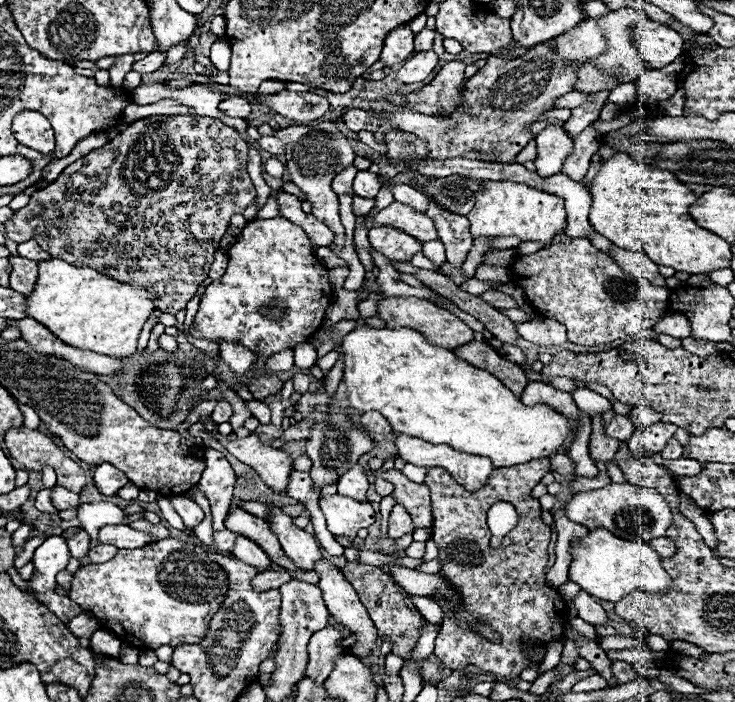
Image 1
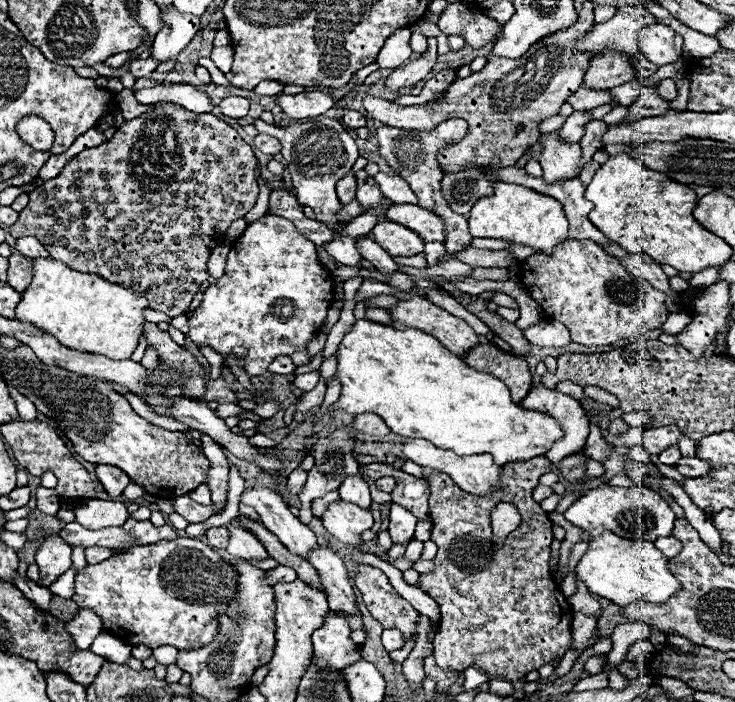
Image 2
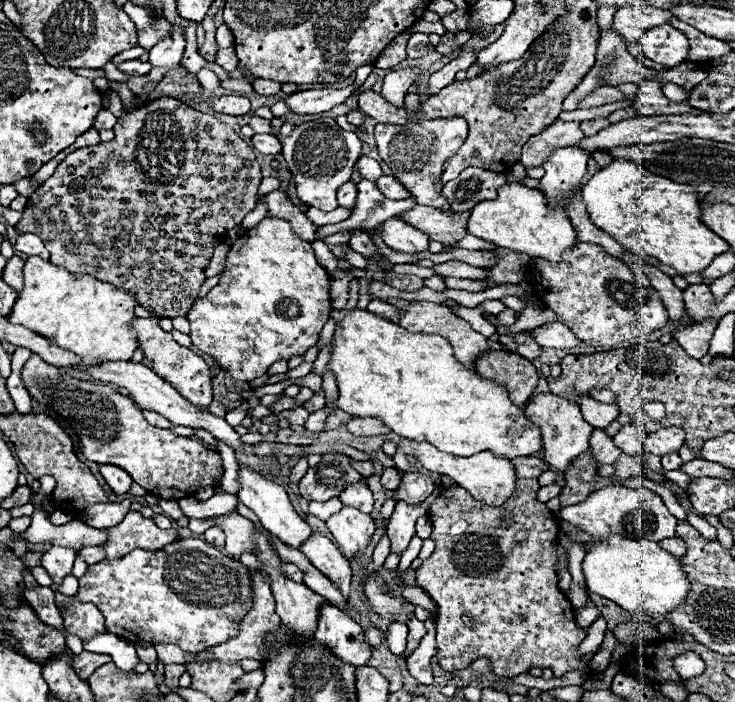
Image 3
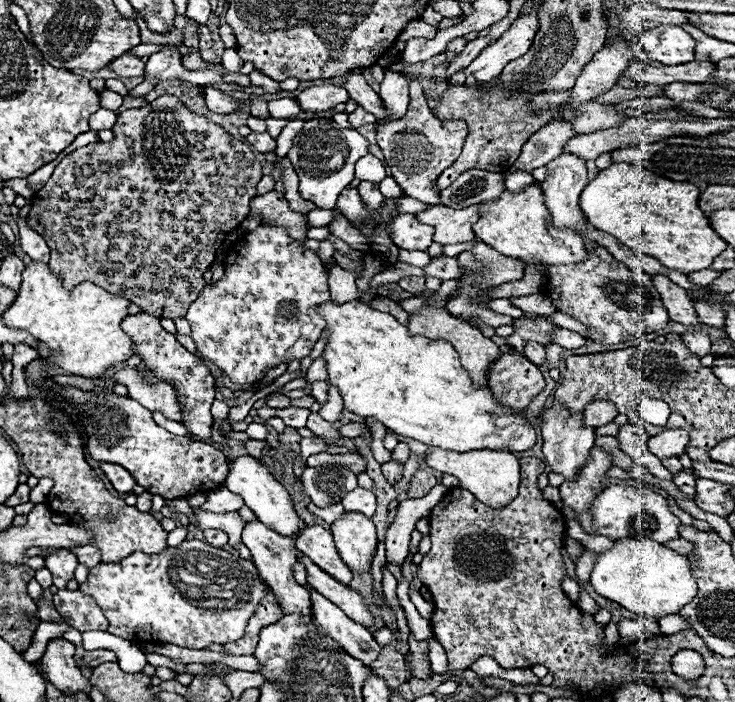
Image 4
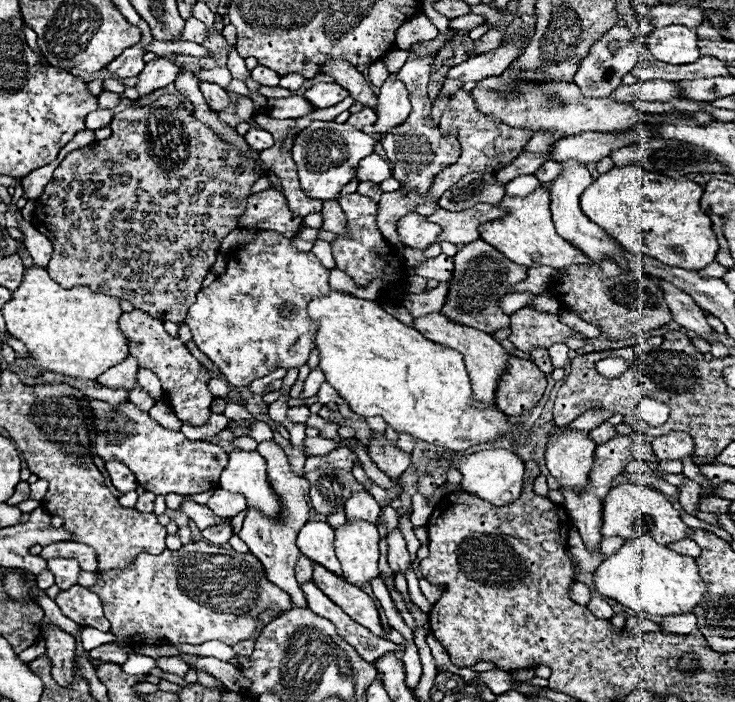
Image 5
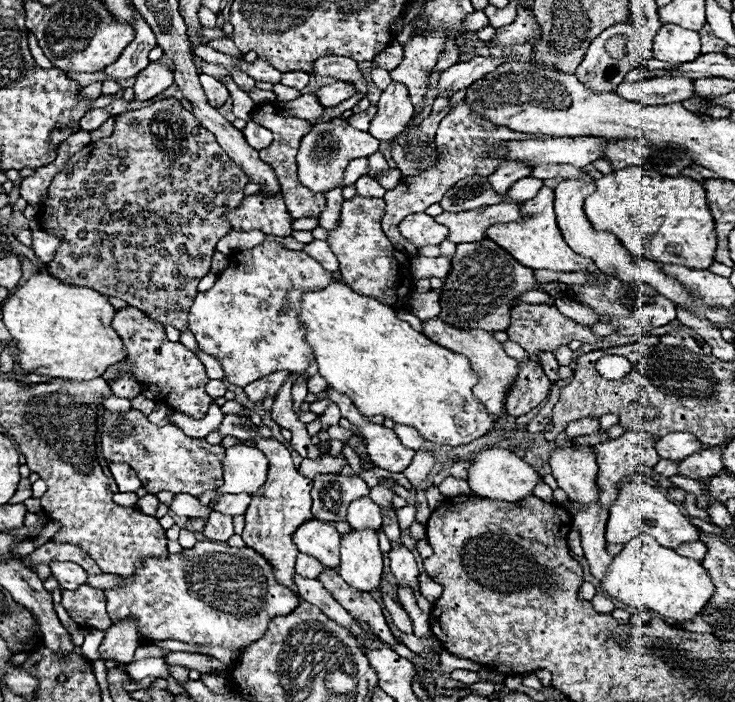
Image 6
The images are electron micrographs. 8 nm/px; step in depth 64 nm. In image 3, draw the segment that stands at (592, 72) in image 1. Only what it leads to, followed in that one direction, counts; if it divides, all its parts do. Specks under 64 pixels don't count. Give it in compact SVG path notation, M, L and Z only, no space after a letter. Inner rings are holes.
M601 6L597 10L597 22L604 30L604 36L598 44L596 62L600 62L604 66L602 80L606 86L618 86L618 84L626 84L626 82L638 84L644 78L650 78L658 72L640 66L626 50L624 40L611 29L616 11L617 8L612 6Z

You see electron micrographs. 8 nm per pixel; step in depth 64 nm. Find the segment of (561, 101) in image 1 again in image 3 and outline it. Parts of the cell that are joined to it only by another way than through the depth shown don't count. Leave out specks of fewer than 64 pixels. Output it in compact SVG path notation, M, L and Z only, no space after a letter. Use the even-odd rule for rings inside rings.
M602 86L598 90L592 90L586 98L580 100L580 108L594 108L594 106L604 106L604 104L610 104L610 102L620 102L624 100L624 96L612 88L612 86Z

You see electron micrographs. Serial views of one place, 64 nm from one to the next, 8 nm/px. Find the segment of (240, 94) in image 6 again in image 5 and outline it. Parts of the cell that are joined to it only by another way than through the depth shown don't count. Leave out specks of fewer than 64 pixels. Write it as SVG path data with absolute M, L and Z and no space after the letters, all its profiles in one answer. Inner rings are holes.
M216 66L212 70L202 70L202 78L200 78L200 72L194 74L194 78L198 80L198 84L210 80L210 82L216 82L218 86L228 86L228 82L232 80L232 76L230 76L230 72L228 72L226 66ZM240 96L235 102L236 115L244 121L247 121L254 115L254 105L247 96Z

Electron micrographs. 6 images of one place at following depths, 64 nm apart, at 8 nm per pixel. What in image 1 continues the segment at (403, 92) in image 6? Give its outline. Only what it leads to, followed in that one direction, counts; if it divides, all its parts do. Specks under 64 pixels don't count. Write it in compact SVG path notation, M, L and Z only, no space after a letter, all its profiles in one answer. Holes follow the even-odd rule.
M433 50L428 52L420 52L410 56L404 66L398 70L398 80L402 84L412 84L412 82L422 82L424 78L428 78L428 74L434 70L438 62L438 55Z

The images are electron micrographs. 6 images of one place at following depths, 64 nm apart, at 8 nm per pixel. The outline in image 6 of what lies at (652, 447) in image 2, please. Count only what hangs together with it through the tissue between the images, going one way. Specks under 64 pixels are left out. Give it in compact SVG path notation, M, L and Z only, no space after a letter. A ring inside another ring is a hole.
M670 432L656 440L658 456L666 458L666 460L674 460L674 462L680 462L700 450L702 450L702 446L700 446L698 438L688 432Z

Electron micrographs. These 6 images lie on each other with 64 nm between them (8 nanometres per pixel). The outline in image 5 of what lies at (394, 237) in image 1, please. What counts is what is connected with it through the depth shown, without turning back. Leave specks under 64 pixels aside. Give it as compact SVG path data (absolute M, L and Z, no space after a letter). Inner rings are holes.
M410 212L406 216L402 216L396 224L400 242L404 242L404 246L408 248L416 248L416 250L426 250L430 244L436 242L436 236L440 234L440 226L426 222L424 216Z

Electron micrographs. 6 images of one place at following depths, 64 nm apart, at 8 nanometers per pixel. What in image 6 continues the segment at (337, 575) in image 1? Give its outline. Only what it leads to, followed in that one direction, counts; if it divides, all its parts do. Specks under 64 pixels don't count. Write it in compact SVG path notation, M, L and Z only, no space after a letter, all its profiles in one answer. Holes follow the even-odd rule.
M308 520L304 522L298 532L294 534L294 542L300 552L314 556L328 568L338 568L340 566L340 534L330 522L322 520Z

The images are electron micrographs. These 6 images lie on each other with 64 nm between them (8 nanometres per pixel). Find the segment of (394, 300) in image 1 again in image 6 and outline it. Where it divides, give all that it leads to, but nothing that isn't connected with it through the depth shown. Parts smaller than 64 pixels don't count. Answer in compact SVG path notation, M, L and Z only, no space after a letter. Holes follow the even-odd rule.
M438 316L422 322L422 334L426 338L430 338L432 342L436 342L436 344L452 350L452 352L464 354L470 360L470 368L476 370L476 376L478 376L478 384L474 386L474 398L478 398L492 414L504 416L502 404L504 404L504 398L506 398L510 384L514 382L514 376L518 374L518 366L516 366L516 360L504 352L502 344L498 340L494 340L494 336L490 332L454 328L450 324L442 322Z

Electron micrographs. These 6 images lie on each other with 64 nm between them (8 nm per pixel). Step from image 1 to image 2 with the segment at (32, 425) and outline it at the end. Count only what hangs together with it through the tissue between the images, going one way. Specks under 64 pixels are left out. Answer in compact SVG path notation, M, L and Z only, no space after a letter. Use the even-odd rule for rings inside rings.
M10 386L8 390L10 390L10 394L12 394L12 398L14 398L16 406L18 406L18 414L20 414L20 418L22 418L22 420L26 420L26 422L36 420L36 418L38 418L38 414L36 414L34 404L32 404L28 398L24 398L24 396L14 388L14 386Z

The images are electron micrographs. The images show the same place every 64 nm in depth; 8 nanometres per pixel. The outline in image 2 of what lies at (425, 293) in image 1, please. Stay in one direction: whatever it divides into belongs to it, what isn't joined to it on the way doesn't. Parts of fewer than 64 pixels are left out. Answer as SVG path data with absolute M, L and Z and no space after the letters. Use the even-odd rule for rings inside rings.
M360 238L356 242L358 252L362 254L362 258L370 260L374 264L376 270L380 270L384 276L392 276L394 272L398 272L398 264L392 260L392 256L388 256L380 246L376 246L376 242L372 242L370 238Z

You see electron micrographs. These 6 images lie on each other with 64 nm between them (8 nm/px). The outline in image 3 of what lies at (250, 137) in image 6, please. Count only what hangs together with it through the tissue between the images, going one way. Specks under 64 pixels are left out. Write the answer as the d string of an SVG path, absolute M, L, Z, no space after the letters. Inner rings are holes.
M256 134L252 138L252 144L256 150L260 150L262 154L278 154L281 152L281 143L276 140L276 136L272 134Z

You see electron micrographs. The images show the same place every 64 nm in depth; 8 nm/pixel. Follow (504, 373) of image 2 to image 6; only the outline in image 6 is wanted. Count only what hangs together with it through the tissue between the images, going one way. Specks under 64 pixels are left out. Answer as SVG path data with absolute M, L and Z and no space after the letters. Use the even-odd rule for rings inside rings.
M526 360L518 364L518 376L510 384L510 390L504 398L504 410L510 416L528 414L534 406L538 406L550 390L552 382L546 378L542 366L538 362Z

